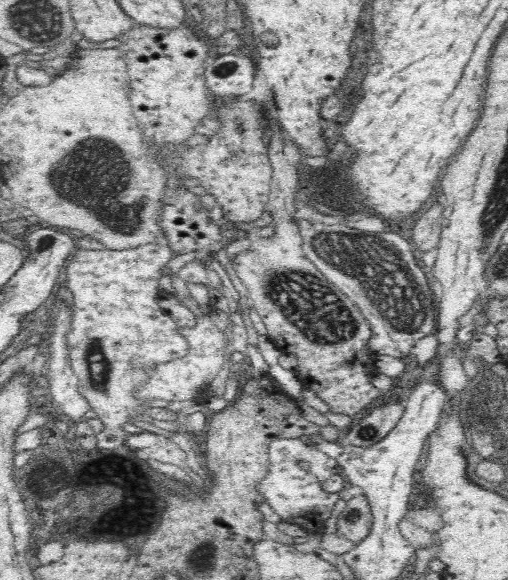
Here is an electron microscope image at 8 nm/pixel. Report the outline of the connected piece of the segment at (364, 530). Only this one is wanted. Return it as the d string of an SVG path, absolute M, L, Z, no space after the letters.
M365 494L346 496L346 505L338 515L337 534L359 543L369 535L372 511Z

